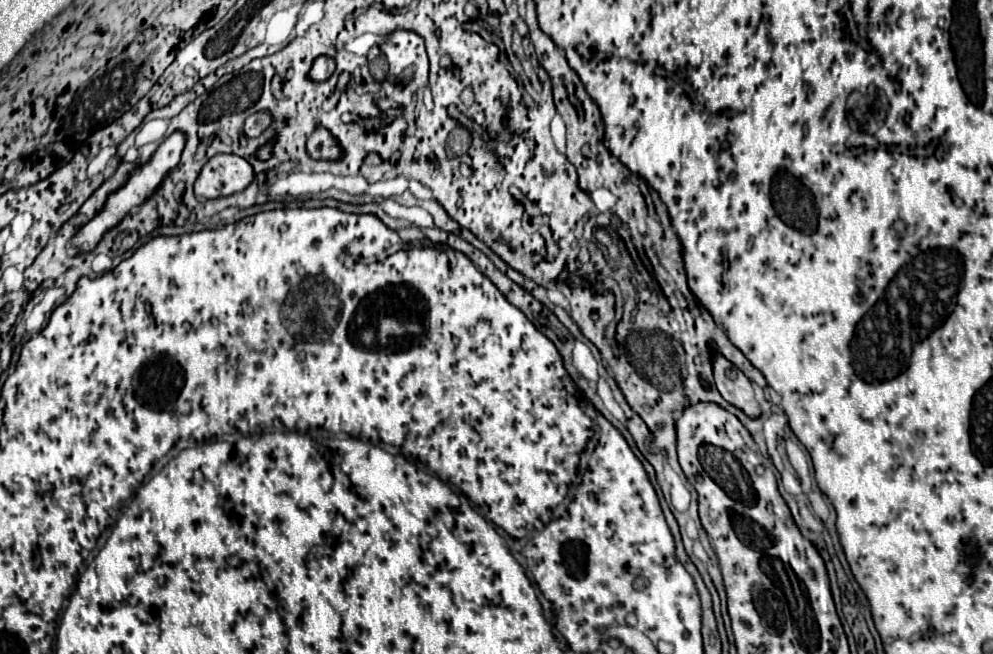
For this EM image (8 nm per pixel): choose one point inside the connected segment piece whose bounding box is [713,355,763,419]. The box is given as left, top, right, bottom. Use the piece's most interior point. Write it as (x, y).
(732, 384)

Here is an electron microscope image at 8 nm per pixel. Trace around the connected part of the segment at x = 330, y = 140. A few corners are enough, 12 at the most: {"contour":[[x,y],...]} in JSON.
{"contour":[[323,127],[307,139],[307,153],[317,160],[339,160],[337,139]]}

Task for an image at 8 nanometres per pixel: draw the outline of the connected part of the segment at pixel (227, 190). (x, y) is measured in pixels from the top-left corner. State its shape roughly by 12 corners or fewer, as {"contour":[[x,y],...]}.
{"contour":[[211,157],[195,181],[205,199],[243,191],[254,180],[249,161]]}

